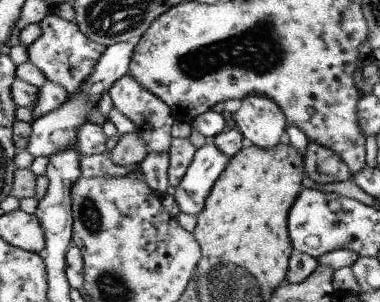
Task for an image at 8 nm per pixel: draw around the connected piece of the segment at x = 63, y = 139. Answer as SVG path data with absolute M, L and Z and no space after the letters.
M121 42L105 48L93 71L86 82L83 82L83 85L76 91L76 94L65 100L57 109L41 114L32 122L32 132L26 150L35 157L49 157L71 148L78 151L78 129L89 122L88 114L98 105L103 93L108 92L118 79L126 75L133 50L134 45L131 42Z

